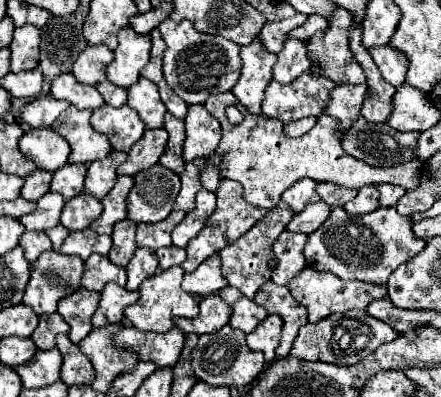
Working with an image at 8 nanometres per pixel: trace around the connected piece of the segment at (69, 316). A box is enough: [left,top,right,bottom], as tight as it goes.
[57,288,101,344]

